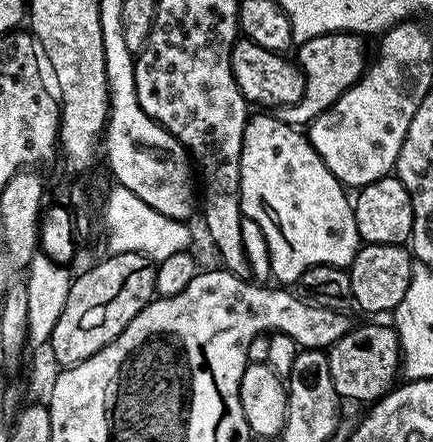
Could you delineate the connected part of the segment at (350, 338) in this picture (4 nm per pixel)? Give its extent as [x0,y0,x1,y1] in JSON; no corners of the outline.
[327,324,401,402]

